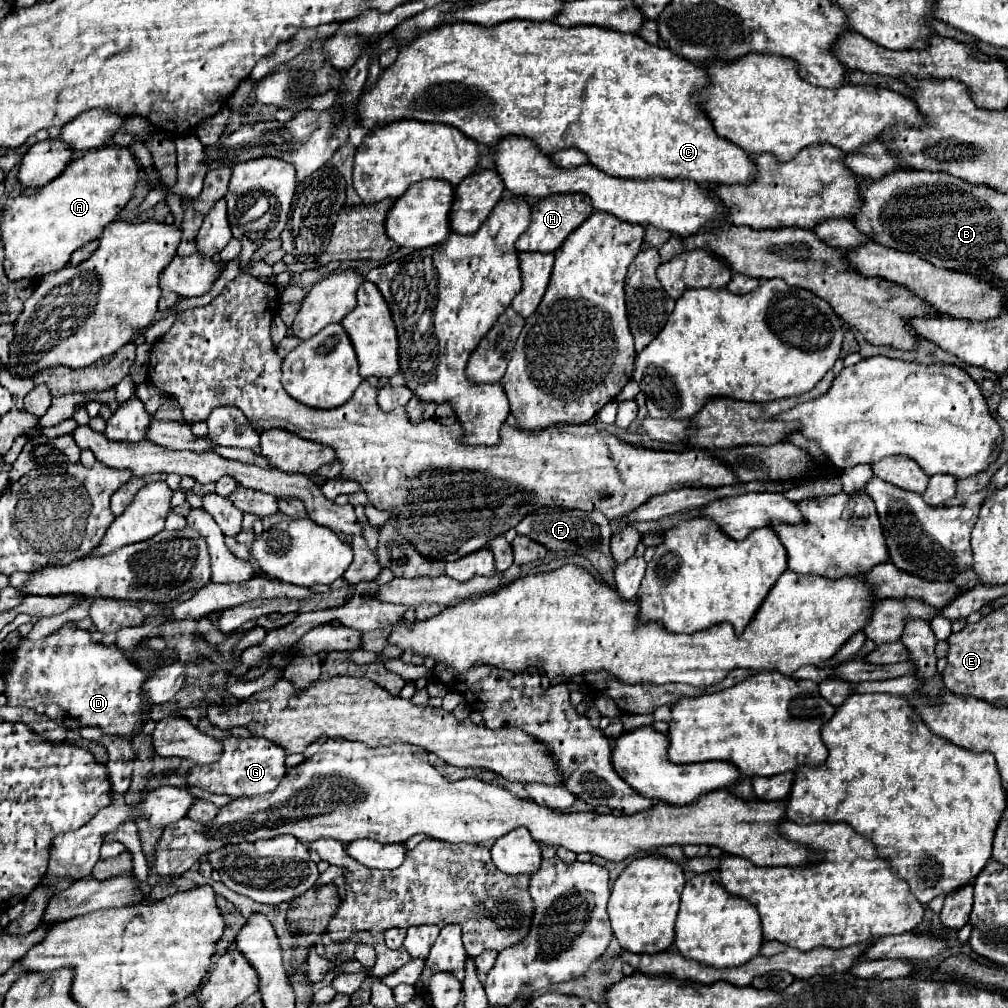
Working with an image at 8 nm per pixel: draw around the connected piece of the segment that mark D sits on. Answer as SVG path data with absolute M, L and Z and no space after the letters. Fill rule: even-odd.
M67 621L63 627L59 627L55 633L51 633L45 639L31 641L27 637L19 639L19 645L5 653L1 663L1 677L5 681L5 697L9 707L33 707L35 703L49 705L55 701L57 707L61 707L69 717L77 719L83 727L99 727L109 737L119 739L133 739L135 731L143 727L145 721L151 721L149 717L149 699L143 691L143 685L147 677L143 671L131 663L123 651L113 645L103 645L93 641L89 629L79 629L75 621Z

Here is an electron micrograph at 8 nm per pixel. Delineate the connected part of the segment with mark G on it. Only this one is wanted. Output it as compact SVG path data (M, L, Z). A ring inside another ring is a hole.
M231 735L219 741L223 745L221 757L209 765L193 763L185 777L187 787L199 787L209 793L221 793L229 797L243 797L243 795L263 795L263 793L273 791L279 785L281 777L287 771L287 765L285 765L287 753L281 747L273 745L271 741L263 737L233 737Z

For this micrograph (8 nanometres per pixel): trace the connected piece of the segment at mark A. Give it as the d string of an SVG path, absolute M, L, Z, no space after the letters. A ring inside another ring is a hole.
M113 145L113 147L99 147L95 151L85 151L83 155L73 159L71 165L67 165L59 177L55 177L51 183L43 187L13 189L5 203L1 221L1 239L5 245L5 275L11 281L17 281L23 277L47 275L51 271L59 271L61 267L65 267L75 249L87 245L93 239L99 239L105 225L115 221L119 211L129 203L137 179L139 179L139 167L133 151L129 147Z

